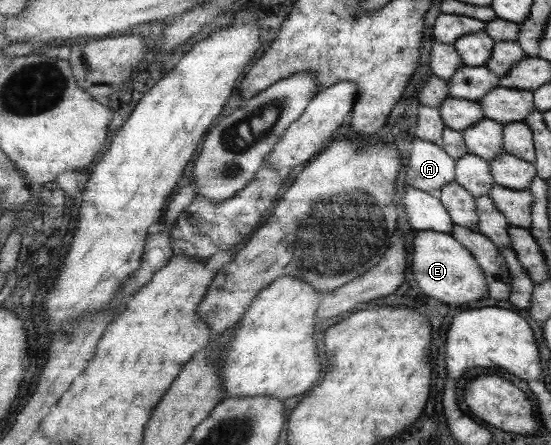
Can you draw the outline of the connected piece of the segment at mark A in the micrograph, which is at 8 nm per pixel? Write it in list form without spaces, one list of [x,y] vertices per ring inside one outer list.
[[[416,138],[409,152],[405,169],[405,184],[417,190],[436,194],[455,178],[455,161],[440,144]]]

